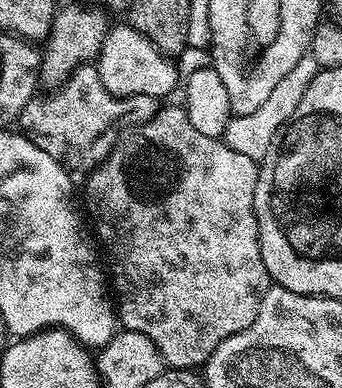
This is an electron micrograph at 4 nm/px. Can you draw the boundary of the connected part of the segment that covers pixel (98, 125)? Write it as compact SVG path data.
M95 65L79 66L61 86L51 91L49 98L33 96L18 119L19 129L42 148L65 170L91 172L106 160L122 135L133 126L149 122L158 109L157 99L150 96L114 98L102 84Z

